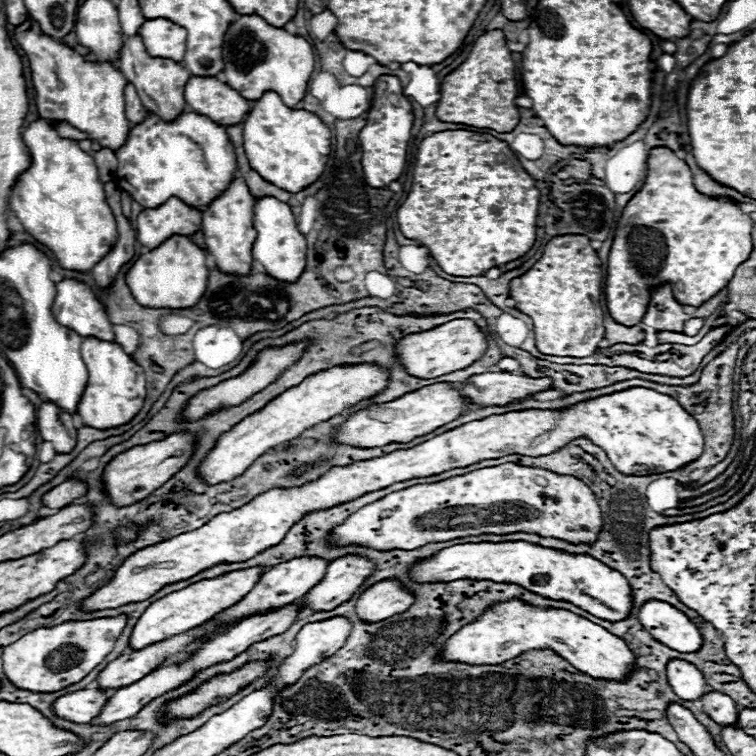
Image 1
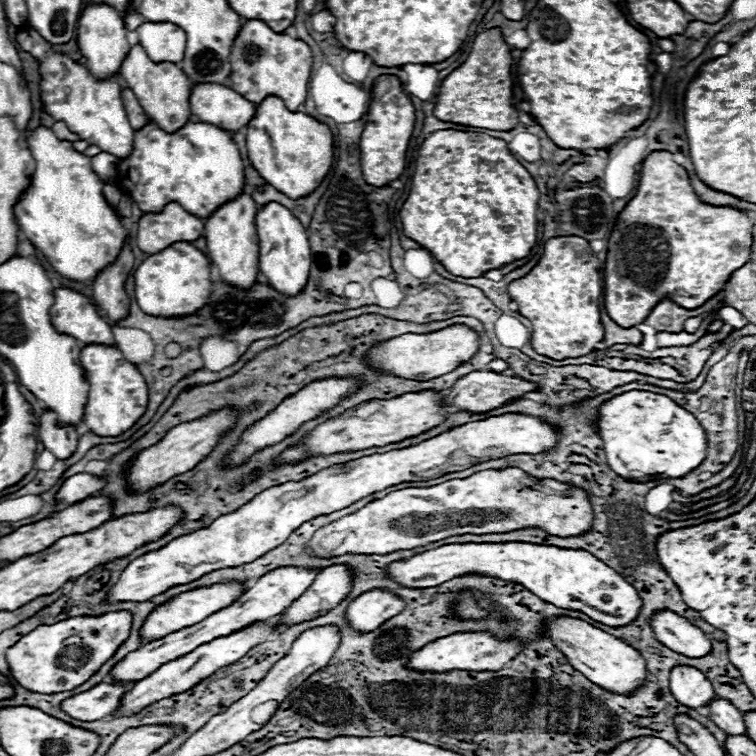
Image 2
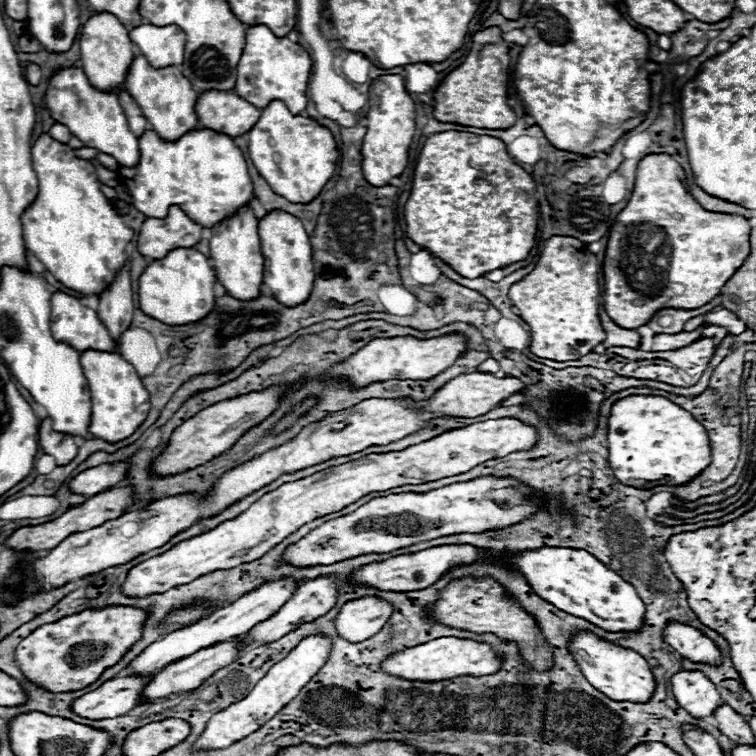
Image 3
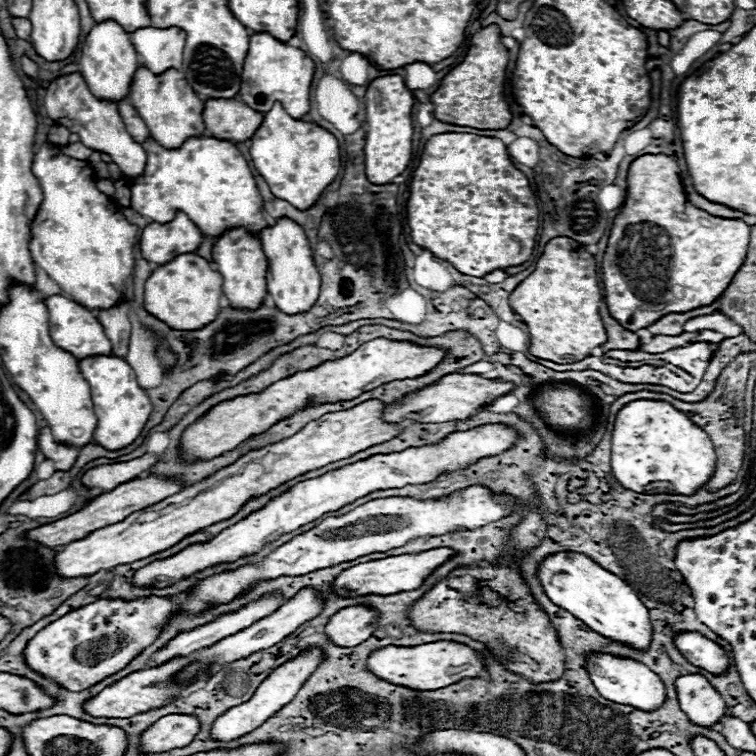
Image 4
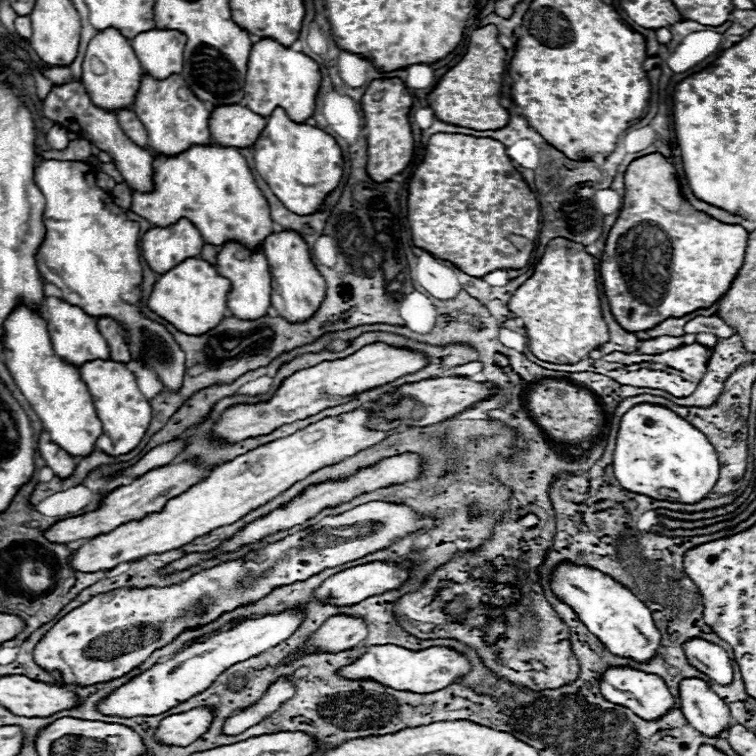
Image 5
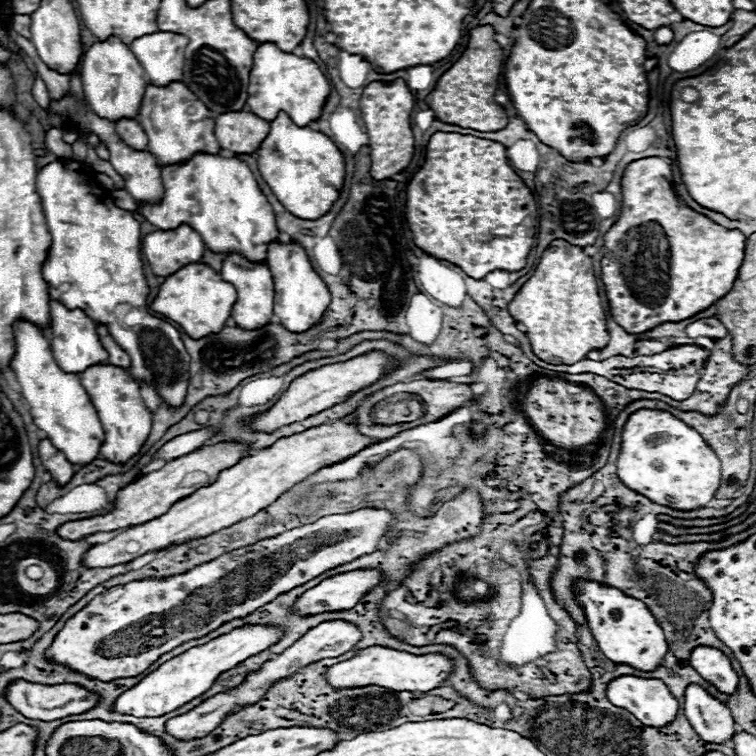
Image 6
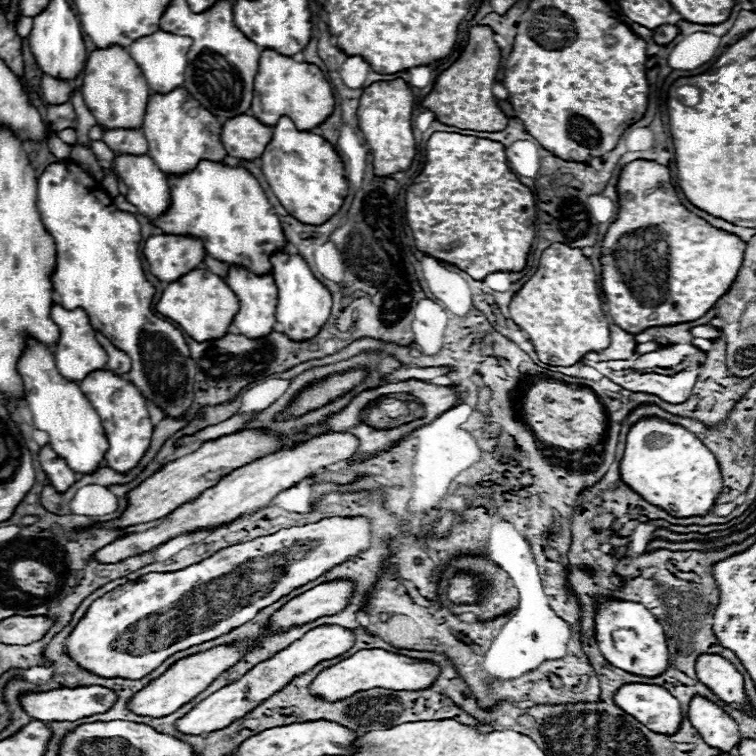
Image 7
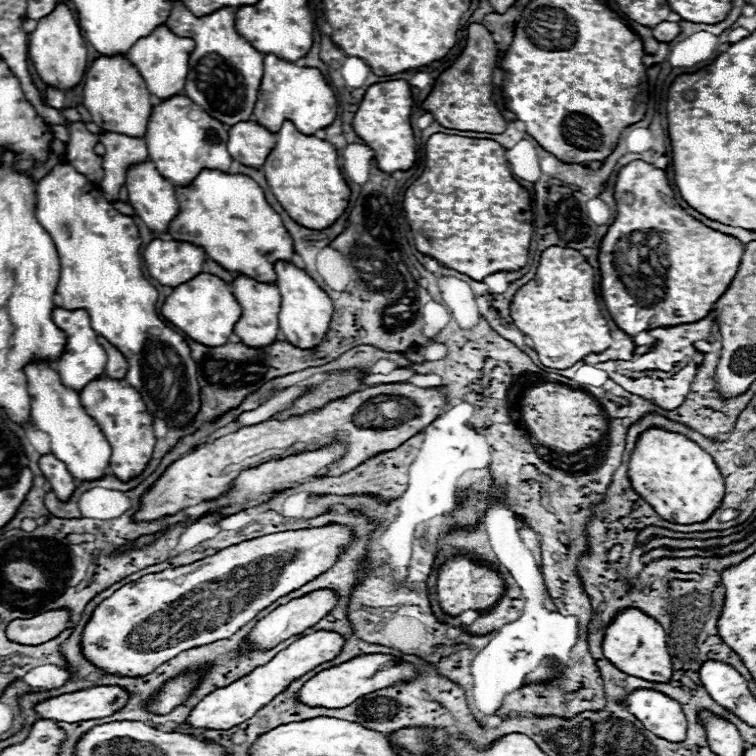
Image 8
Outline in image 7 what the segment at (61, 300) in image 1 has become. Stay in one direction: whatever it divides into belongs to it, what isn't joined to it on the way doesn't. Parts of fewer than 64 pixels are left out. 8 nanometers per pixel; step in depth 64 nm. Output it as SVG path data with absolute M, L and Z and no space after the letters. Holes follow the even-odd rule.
M60 304L52 306L52 320L60 330L60 340L54 348L54 358L56 358L56 368L58 372L72 382L82 382L90 372L102 370L106 366L108 354L104 352L104 348L98 344L96 340L96 330L90 324L88 314L82 308L76 310L66 310Z

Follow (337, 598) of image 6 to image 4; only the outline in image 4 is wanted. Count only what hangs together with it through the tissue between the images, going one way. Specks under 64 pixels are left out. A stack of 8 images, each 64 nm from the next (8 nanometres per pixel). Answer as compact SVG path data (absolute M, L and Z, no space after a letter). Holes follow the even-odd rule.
M436 548L436 550L428 550L428 552L420 552L420 554L402 554L402 556L390 556L384 560L372 560L372 562L364 562L358 566L352 566L344 572L340 572L336 576L336 580L332 580L332 588L334 590L346 590L350 596L366 596L366 594L396 594L402 590L412 590L418 588L426 576L430 572L434 572L434 568L438 568L442 562L448 560L448 556L452 556L450 548Z

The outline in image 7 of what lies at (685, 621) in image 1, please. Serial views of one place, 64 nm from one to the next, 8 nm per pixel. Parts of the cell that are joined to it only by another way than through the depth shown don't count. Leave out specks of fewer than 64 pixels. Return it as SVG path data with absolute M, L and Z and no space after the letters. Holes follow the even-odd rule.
M702 654L696 662L698 680L706 684L722 702L738 704L746 714L752 714L752 706L744 692L744 678L742 674L722 656Z

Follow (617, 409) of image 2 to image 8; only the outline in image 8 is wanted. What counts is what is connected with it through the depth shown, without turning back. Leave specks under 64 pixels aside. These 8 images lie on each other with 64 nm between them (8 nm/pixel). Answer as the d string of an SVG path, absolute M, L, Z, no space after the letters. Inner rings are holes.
M664 430L644 432L630 458L628 476L636 492L640 492L664 520L674 524L706 522L724 498L724 480L712 456L682 434Z

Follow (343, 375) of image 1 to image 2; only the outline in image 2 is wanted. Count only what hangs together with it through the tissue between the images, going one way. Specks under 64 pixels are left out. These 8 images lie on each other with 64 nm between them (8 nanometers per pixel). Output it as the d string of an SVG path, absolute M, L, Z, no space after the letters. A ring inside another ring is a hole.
M328 378L328 380L318 380L318 382L312 382L310 386L306 386L304 390L300 390L298 394L286 398L276 410L272 410L264 420L260 420L258 424L254 424L248 432L244 432L242 436L242 442L238 444L236 452L232 454L232 462L234 464L240 464L244 462L250 454L254 454L256 450L262 450L264 444L276 444L276 440L284 440L284 436L290 436L292 432L298 430L298 426L306 420L312 420L316 416L320 416L322 412L330 410L332 406L336 406L340 402L340 398L348 392L356 392L358 386L356 386L358 380L338 380L338 378Z

